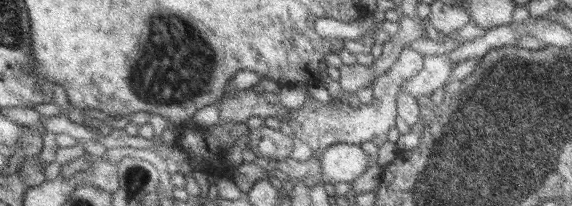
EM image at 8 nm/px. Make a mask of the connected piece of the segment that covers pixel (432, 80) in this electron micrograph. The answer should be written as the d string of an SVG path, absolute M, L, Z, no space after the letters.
M445 55L423 57L422 67L416 74L402 81L399 91L408 93L416 101L426 99L436 88L448 83L452 66L452 59Z

